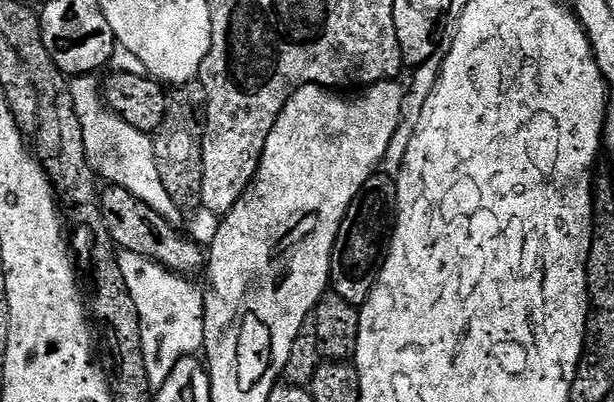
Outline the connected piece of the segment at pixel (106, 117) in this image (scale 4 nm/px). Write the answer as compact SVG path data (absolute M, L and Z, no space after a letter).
M90 75L75 76L70 82L72 99L76 103L76 115L80 115L80 127L84 131L86 158L92 162L93 168L101 176L103 173L107 177L107 182L118 183L123 180L121 177L130 165L130 157L153 158L154 143L151 134L136 131L136 127L124 123L122 117L117 117L106 106L99 82L96 83L94 80L95 78Z

